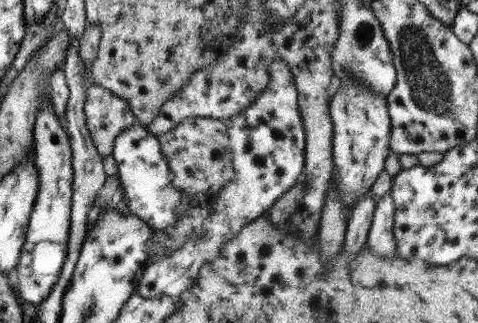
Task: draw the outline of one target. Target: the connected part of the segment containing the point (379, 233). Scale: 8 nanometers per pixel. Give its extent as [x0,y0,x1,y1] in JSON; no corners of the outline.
[366,190,396,258]

